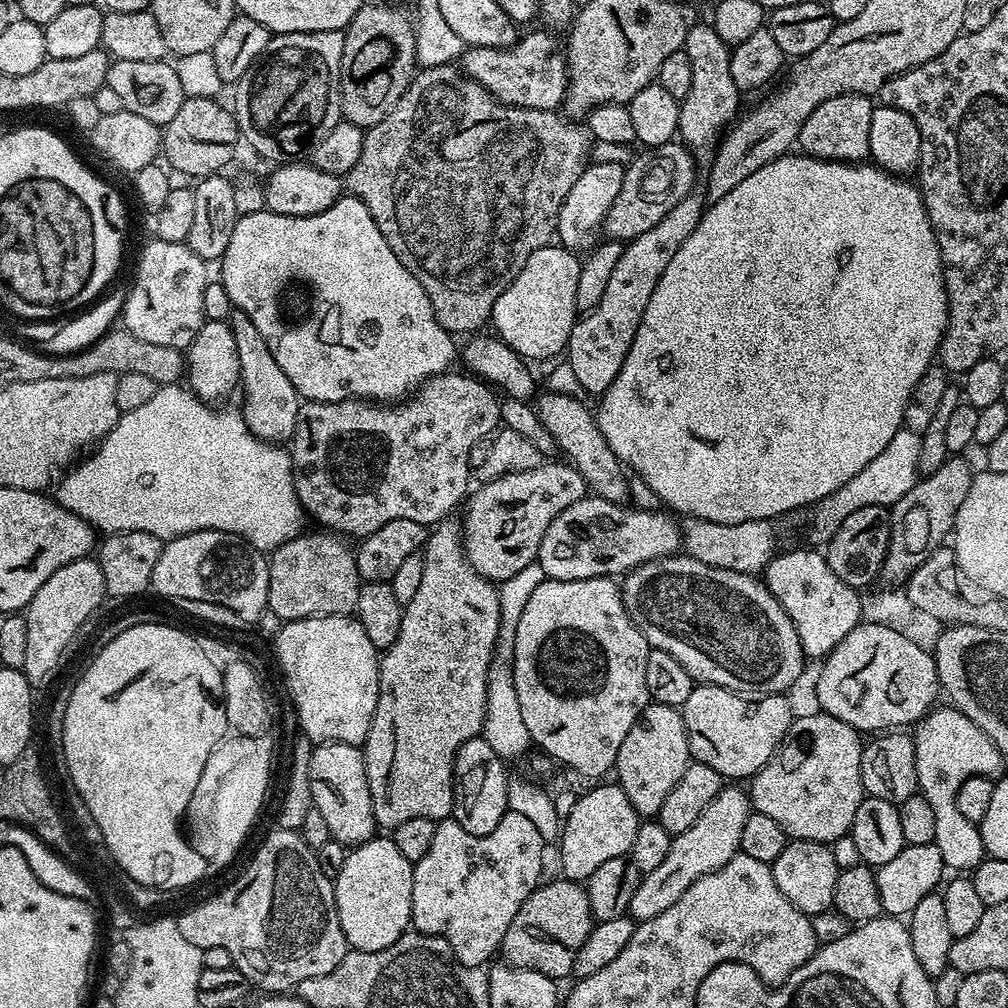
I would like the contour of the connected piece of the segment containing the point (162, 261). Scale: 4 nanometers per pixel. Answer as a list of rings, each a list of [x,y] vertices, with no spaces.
[[[155,238],[149,240],[136,264],[136,281],[127,289],[122,311],[123,327],[130,334],[142,338],[142,342],[187,350],[204,325],[202,294],[210,283],[209,265],[198,258],[198,254],[194,254],[187,243]]]

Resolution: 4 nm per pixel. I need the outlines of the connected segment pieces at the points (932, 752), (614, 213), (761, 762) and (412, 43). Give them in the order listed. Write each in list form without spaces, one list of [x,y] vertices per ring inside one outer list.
[[[951,706],[940,707],[933,707],[914,728],[916,786],[919,795],[924,796],[934,810],[934,842],[942,854],[945,869],[971,870],[985,859],[986,853],[979,827],[958,814],[956,795],[960,781],[971,776],[991,777],[992,772],[1001,771],[1005,765],[998,754],[998,746],[994,746],[966,714]]]
[[[680,142],[663,144],[636,154],[624,169],[622,190],[618,190],[618,198],[614,198],[614,206],[610,206],[606,214],[603,235],[610,240],[627,242],[638,238],[638,234],[646,234],[646,230],[654,230],[654,226],[658,226],[658,222],[678,206],[678,202],[693,195],[696,168],[696,157]]]
[[[697,683],[692,689],[690,698],[686,698],[682,705],[692,760],[697,764],[710,766],[710,770],[718,770],[718,774],[728,782],[744,782],[740,780],[747,781],[755,777],[757,772],[764,770],[766,762],[776,753],[776,749],[784,741],[784,735],[788,733],[788,728],[794,722],[792,704],[788,698],[784,694],[760,694],[755,698],[749,698],[747,695],[726,690],[722,686]]]
[[[366,2],[343,29],[340,110],[343,119],[365,130],[374,127],[402,98],[417,71],[416,26],[411,15],[392,4]]]

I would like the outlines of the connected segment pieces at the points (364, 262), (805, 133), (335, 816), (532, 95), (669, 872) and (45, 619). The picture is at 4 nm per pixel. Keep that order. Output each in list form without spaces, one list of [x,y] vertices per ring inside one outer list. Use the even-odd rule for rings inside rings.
[[[344,194],[330,210],[322,210],[322,214],[310,214],[309,216],[287,216],[286,214],[274,214],[263,210],[258,213],[246,213],[241,215],[234,226],[234,234],[230,234],[230,246],[226,246],[226,254],[218,261],[220,267],[219,283],[224,285],[226,294],[230,294],[230,302],[233,309],[245,312],[254,322],[254,326],[266,340],[266,346],[270,346],[270,354],[274,354],[274,362],[282,366],[286,378],[296,387],[296,393],[305,401],[317,400],[318,402],[342,402],[343,400],[366,400],[369,402],[400,402],[409,394],[429,380],[431,376],[441,376],[449,371],[452,364],[458,360],[458,344],[454,341],[453,333],[447,332],[438,322],[434,314],[434,306],[430,306],[430,298],[426,290],[422,290],[422,282],[398,262],[394,250],[382,238],[382,230],[370,218],[370,210],[354,195]]]
[[[843,92],[838,98],[826,98],[814,114],[802,122],[798,148],[805,156],[819,160],[839,160],[841,164],[859,164],[869,159],[870,118],[873,101],[857,92]]]
[[[316,744],[308,773],[312,806],[322,813],[322,818],[326,818],[332,839],[345,846],[364,844],[372,839],[378,825],[370,802],[363,751],[355,744]]]
[[[539,31],[525,36],[523,33],[510,48],[469,47],[462,57],[462,70],[503,104],[534,110],[559,109],[568,92],[568,58],[551,31]]]
[[[725,786],[720,793],[698,814],[694,826],[690,830],[682,830],[682,834],[672,837],[672,845],[669,852],[655,870],[650,870],[641,879],[638,890],[634,892],[634,898],[630,898],[630,906],[627,915],[639,922],[658,918],[658,914],[664,913],[669,906],[674,906],[698,878],[726,866],[730,858],[734,858],[740,852],[742,842],[742,830],[746,827],[746,818],[754,810],[754,805],[749,793],[744,792],[740,786]]]
[[[85,558],[66,562],[62,570],[54,570],[38,594],[28,604],[24,621],[26,622],[26,662],[22,669],[25,678],[34,686],[61,667],[60,659],[68,648],[68,643],[76,636],[76,631],[92,616],[92,611],[106,600],[102,566],[99,559]],[[56,668],[56,669],[55,669]]]

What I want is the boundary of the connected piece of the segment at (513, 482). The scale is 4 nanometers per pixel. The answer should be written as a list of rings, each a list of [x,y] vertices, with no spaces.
[[[541,462],[534,470],[522,470],[518,474],[506,474],[502,478],[492,480],[479,487],[467,497],[466,507],[462,515],[462,532],[464,537],[464,554],[470,566],[478,574],[493,582],[503,582],[514,578],[518,570],[526,570],[526,566],[537,563],[539,546],[546,528],[550,526],[556,515],[574,505],[586,496],[586,485],[582,474],[567,462],[548,464]]]

